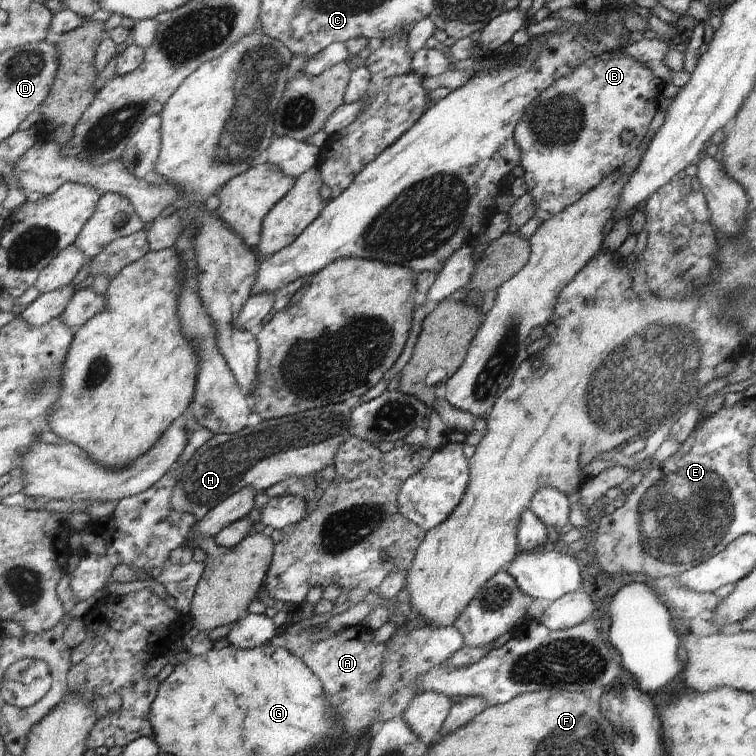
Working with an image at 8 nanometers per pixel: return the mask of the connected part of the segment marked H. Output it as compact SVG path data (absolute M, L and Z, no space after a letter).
M347 402L345 404L335 403L318 409L309 409L296 415L269 421L262 420L258 425L245 427L243 431L238 433L214 435L192 454L191 460L185 465L182 477L173 493L172 505L178 511L193 514L200 521L209 514L212 508L245 487L255 487L259 492L265 492L268 488L291 477L313 477L315 472L323 472L325 468L334 466L337 451L349 437L353 436L351 431L352 417L345 418L343 413L329 408L353 410L351 406L347 406Z

